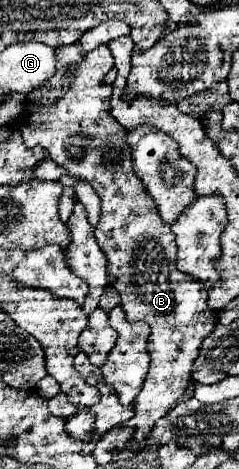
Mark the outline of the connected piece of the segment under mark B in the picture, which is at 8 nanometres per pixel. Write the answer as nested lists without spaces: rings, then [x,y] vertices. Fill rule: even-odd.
[[[106,45],[96,47],[78,65],[70,89],[54,105],[34,105],[30,101],[16,119],[16,127],[26,147],[44,147],[52,161],[70,175],[88,181],[102,199],[102,215],[94,235],[108,257],[110,281],[120,293],[126,319],[146,321],[152,327],[148,337],[150,371],[134,401],[136,415],[124,423],[136,429],[136,441],[144,441],[154,423],[174,407],[186,391],[186,385],[190,385],[192,363],[198,357],[204,337],[216,329],[218,313],[208,309],[208,291],[202,281],[174,267],[178,253],[174,233],[158,215],[154,199],[150,199],[150,193],[146,193],[146,187],[132,169],[130,145],[126,143],[128,131],[110,115],[112,87],[100,83],[112,67],[110,49]]]

